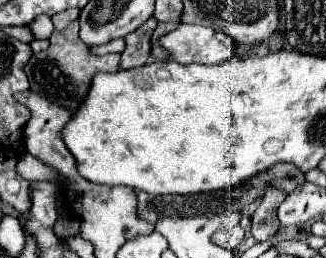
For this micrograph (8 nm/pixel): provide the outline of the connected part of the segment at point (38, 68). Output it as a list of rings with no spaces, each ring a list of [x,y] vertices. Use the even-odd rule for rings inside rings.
[[[72,21],[66,29],[54,31],[50,35],[50,47],[46,51],[34,53],[26,65],[26,75],[30,79],[30,89],[48,101],[66,107],[70,111],[76,111],[80,107],[80,101],[86,99],[88,89],[92,85],[92,79],[100,71],[116,73],[120,69],[120,53],[110,55],[94,55],[90,53],[88,45],[82,43],[78,21]]]

